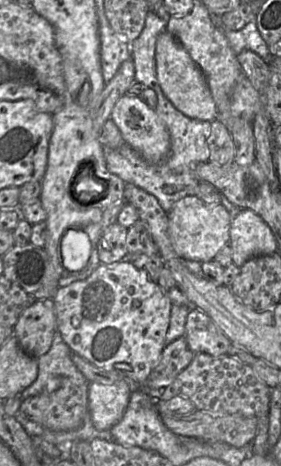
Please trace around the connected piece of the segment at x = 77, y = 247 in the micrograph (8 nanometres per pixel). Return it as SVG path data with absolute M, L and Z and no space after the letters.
M69 228L61 239L61 258L64 267L70 271L80 271L91 253L88 235L81 228Z

